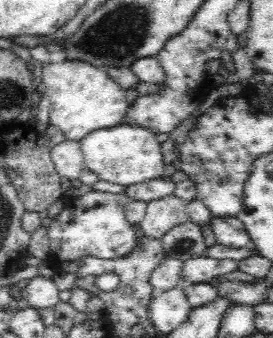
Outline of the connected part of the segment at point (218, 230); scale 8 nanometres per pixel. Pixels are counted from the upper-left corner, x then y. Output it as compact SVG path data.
M211 213L209 223L217 244L235 250L246 248L245 246L249 244L249 235L236 216L223 218Z

